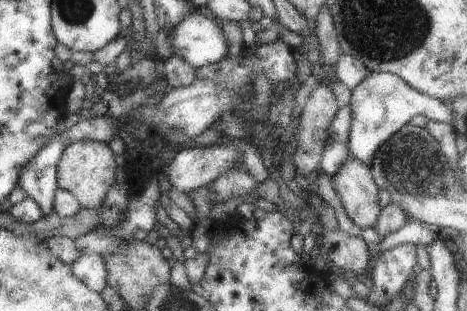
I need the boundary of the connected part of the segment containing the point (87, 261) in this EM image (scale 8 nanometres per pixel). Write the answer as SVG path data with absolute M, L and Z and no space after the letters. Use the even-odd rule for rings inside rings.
M82 252L71 265L71 270L78 280L88 286L88 289L101 294L107 286L108 268L102 255Z

